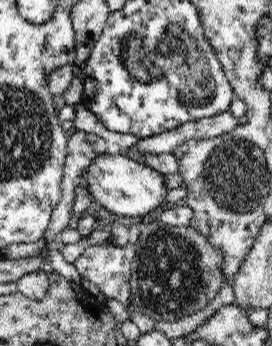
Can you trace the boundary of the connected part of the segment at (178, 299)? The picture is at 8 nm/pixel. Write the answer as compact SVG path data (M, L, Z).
M161 221L139 225L140 236L131 262L133 304L154 321L176 321L211 304L224 285L224 254L190 225L172 226Z

